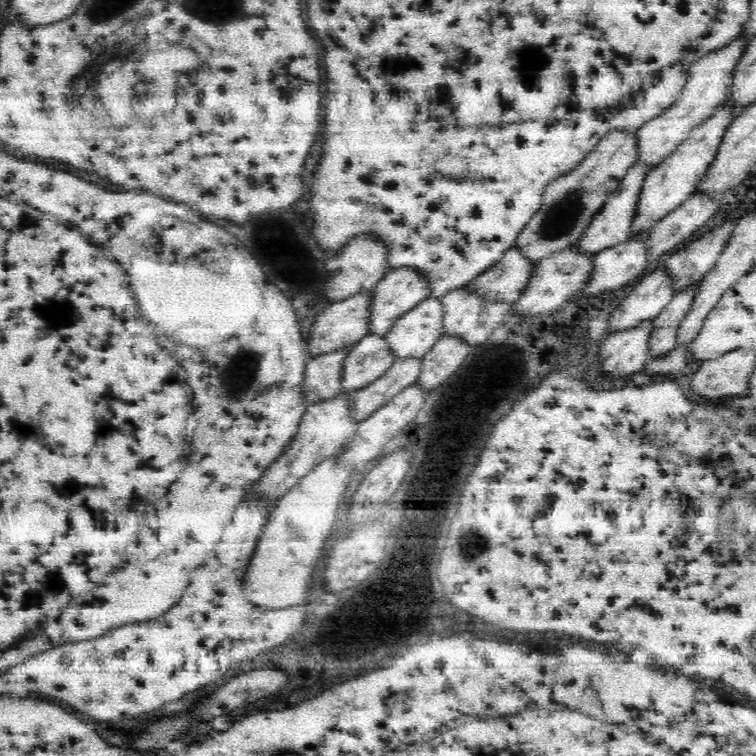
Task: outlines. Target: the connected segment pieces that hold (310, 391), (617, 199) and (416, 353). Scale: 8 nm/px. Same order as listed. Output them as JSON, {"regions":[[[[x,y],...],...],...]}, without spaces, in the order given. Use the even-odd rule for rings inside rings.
{"regions":[[[[346,346],[334,350],[330,354],[322,354],[309,359],[305,366],[304,382],[301,392],[307,404],[322,400],[330,400],[343,391],[342,369],[347,354],[354,346]]],[[[639,161],[622,177],[616,190],[609,194],[608,200],[600,209],[600,212],[592,218],[590,224],[586,227],[585,233],[579,238],[577,248],[583,254],[589,254],[590,257],[596,256],[598,252],[612,248],[617,244],[624,243],[631,236],[631,224],[637,213],[637,204],[641,193],[645,176],[650,172],[649,166],[639,164]]],[[[429,296],[408,311],[396,318],[384,338],[397,359],[423,358],[443,334],[443,306]]]]}

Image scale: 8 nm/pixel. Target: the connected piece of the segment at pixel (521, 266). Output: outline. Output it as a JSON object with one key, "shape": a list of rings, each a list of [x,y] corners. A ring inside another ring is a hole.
{"shape":[[[511,247],[503,254],[503,258],[496,264],[485,270],[480,276],[473,278],[467,284],[469,292],[479,294],[484,300],[496,302],[509,302],[514,304],[526,288],[529,278],[532,276],[536,262],[530,262],[518,249]]]}

